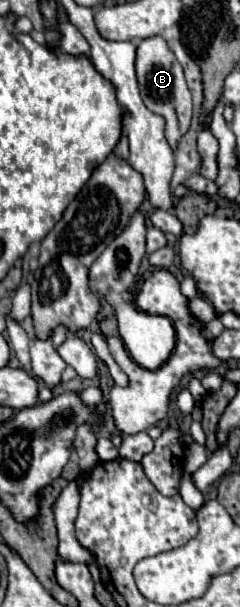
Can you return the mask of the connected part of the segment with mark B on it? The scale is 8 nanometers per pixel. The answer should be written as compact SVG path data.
M161 35L143 39L137 45L135 71L137 71L137 81L139 81L139 93L141 93L145 107L149 111L165 117L165 121L167 121L165 137L171 147L177 145L177 141L187 133L189 123L191 123L191 91L187 89L187 83L183 77L183 67L179 65L179 61L175 59L167 41Z

